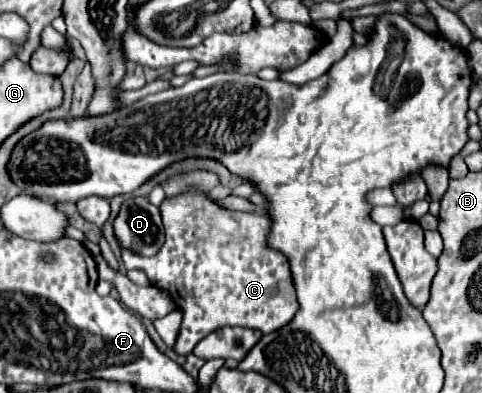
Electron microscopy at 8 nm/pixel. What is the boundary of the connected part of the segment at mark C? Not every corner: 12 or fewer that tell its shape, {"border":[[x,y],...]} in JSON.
{"border":[[204,190],[160,204],[166,242],[126,270],[168,290],[182,356],[298,312],[272,220]]}

